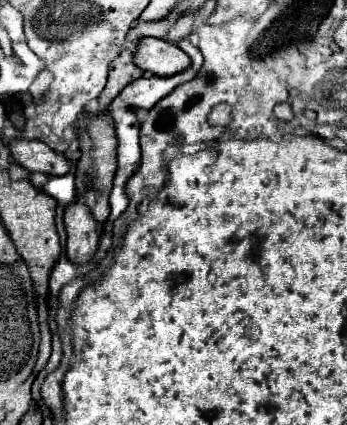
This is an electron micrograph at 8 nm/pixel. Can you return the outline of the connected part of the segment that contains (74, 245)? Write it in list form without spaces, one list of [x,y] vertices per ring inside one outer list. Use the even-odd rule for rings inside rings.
[[[74,200],[64,210],[66,226],[66,254],[74,264],[88,262],[98,246],[98,222],[94,222],[90,210],[80,200]]]

